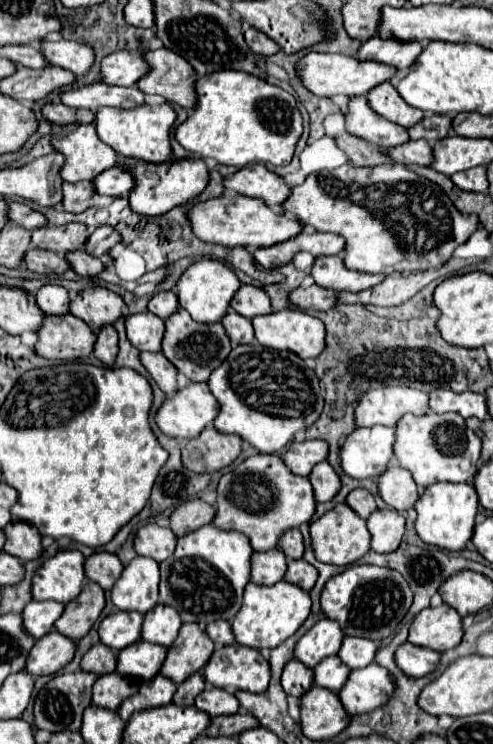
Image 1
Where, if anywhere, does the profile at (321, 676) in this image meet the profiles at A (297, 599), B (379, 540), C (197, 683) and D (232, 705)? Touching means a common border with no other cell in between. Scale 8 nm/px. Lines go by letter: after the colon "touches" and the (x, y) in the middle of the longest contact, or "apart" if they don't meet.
A: apart
B: apart
C: apart
D: apart

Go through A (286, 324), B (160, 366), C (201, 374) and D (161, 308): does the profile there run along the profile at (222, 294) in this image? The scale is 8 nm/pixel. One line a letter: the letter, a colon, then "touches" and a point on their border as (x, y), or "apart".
A: apart
B: apart
C: touches (195, 320)
D: touches (177, 299)

